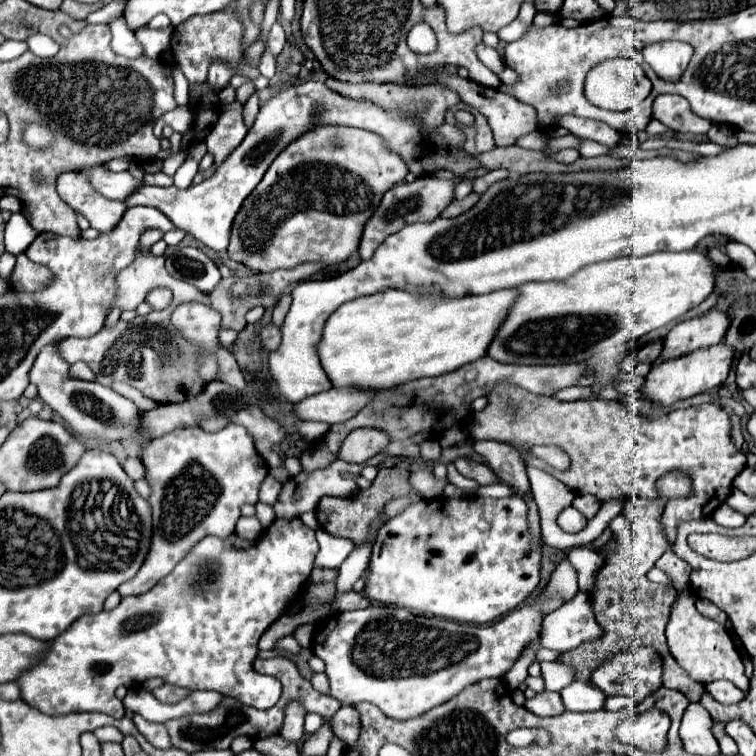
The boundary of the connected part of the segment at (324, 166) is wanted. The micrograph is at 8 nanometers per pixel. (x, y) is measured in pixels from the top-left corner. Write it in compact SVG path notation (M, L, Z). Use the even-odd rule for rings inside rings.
M315 127L279 153L259 187L243 201L227 253L261 273L307 261L341 263L357 251L363 227L385 191L401 183L407 173L403 159L379 135L355 127Z

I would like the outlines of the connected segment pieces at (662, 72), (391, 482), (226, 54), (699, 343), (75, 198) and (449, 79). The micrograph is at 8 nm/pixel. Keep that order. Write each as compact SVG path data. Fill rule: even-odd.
M661 41L643 47L643 59L665 81L679 81L693 55L693 47L681 41Z
M379 469L375 481L371 483L369 489L359 489L359 495L355 495L355 499L323 497L317 505L315 515L317 515L317 521L323 531L327 531L335 537L347 537L355 545L359 545L359 543L367 541L369 527L375 519L379 519L379 515L383 515L385 503L391 499L397 499L397 497L411 497L411 499L421 501L421 495L409 483L409 471L405 471L405 469Z
M235 3L219 13L193 15L191 19L179 23L171 35L170 50L175 65L181 67L183 75L187 77L189 87L195 83L205 83L207 71L217 59L225 61L231 69L235 69L239 59L243 57L243 23L239 19Z
M711 309L701 317L677 323L665 337L663 355L655 363L667 361L679 355L687 355L699 347L721 343L725 339L729 325L731 325L731 315L719 309Z
M83 173L59 175L57 193L65 203L79 211L91 223L91 227L95 227L101 233L111 231L123 217L123 211L127 209L125 203L111 201L99 195L99 191L91 187L91 181Z
M437 75L435 79L439 85L445 85L449 89L455 89L455 93L461 97L461 101L473 109L477 109L489 123L491 131L493 131L493 137L495 137L495 145L497 147L509 147L509 145L515 145L515 141L531 131L537 129L535 125L535 115L537 111L531 107L531 105L525 105L525 103L519 103L517 99L513 99L511 95L507 93L501 93L497 89L491 89L491 87L483 87L471 79L461 79L459 75Z

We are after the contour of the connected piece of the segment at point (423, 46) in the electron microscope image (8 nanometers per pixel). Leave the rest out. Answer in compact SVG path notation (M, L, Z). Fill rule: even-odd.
M417 23L407 35L407 45L413 53L433 53L437 49L437 39L429 25Z

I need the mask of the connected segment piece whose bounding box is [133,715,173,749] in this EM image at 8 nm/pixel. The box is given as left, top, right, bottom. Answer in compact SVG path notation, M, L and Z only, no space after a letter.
M135 715L133 721L135 721L137 729L145 735L145 739L147 739L151 745L155 745L155 747L159 747L159 749L169 749L169 747L173 747L171 739L169 739L169 735L167 735L165 725L149 723L149 721L145 721L141 715Z

